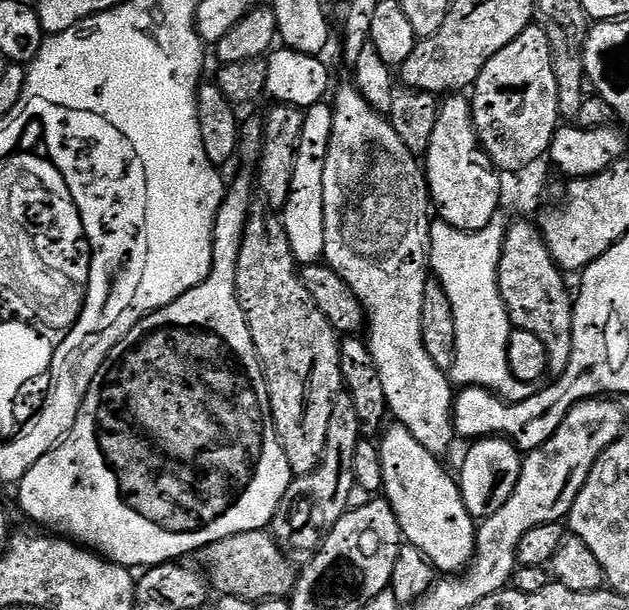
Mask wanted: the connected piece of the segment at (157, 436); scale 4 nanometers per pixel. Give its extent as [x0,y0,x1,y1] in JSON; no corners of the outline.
[17,171,292,570]

